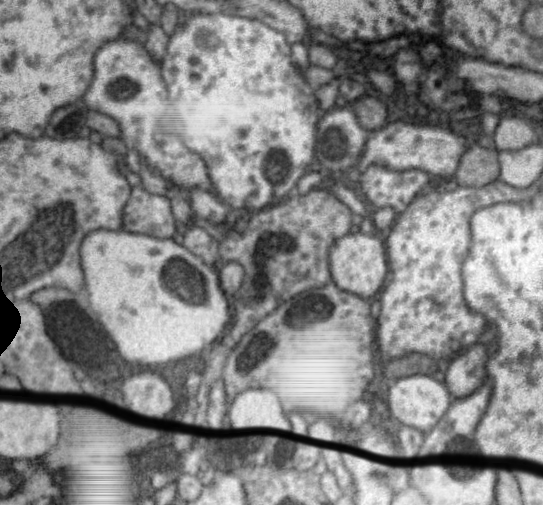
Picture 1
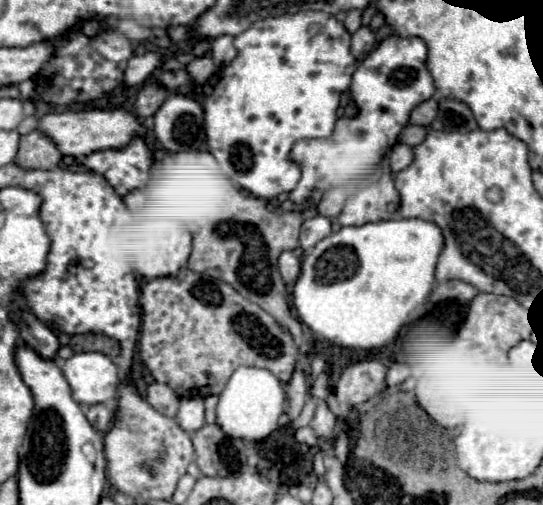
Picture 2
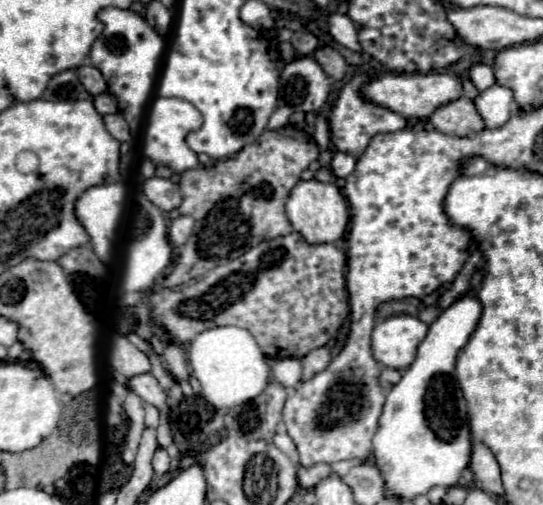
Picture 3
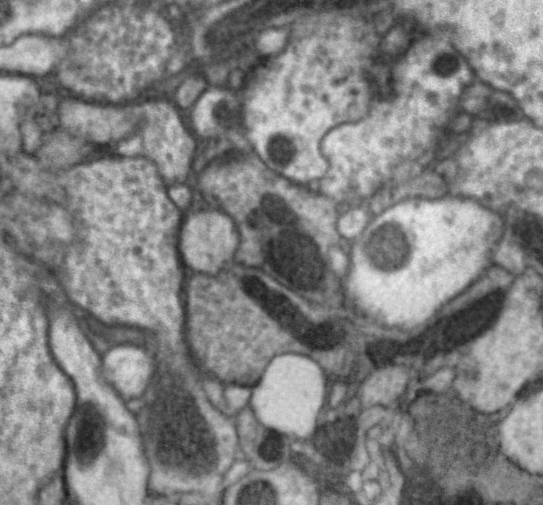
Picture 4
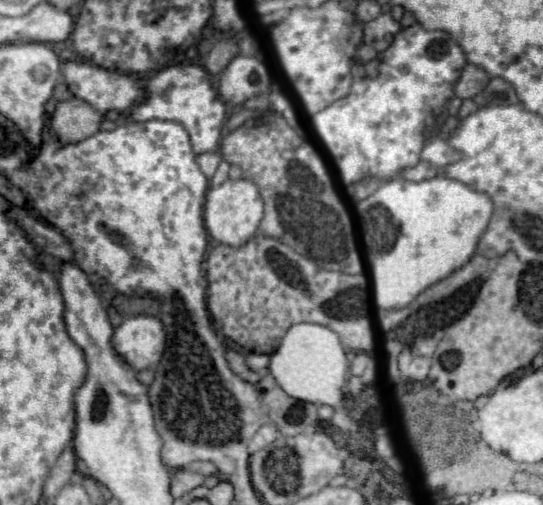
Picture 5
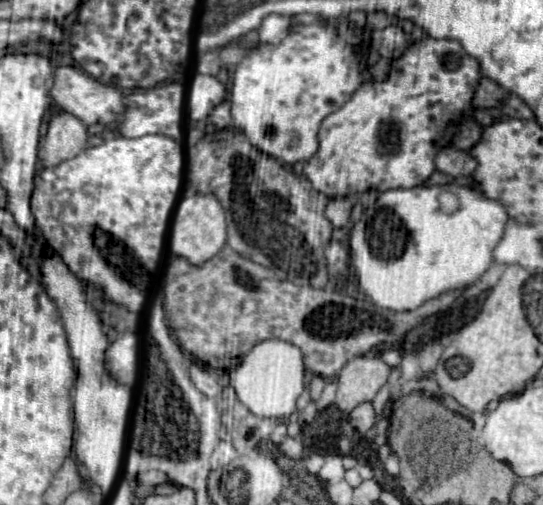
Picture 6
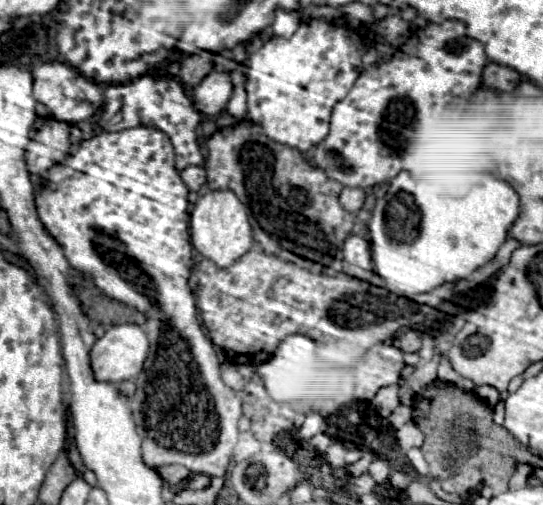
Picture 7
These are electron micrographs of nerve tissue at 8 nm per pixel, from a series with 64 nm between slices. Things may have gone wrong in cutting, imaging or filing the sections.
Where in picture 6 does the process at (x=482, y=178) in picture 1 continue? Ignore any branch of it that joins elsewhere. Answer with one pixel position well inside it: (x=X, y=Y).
(x=65, y=137)

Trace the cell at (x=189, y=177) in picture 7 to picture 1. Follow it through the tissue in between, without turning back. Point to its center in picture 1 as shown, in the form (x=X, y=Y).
(x=383, y=219)

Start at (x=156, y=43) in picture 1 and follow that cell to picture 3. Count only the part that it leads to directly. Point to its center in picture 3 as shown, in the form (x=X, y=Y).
(x=156, y=14)

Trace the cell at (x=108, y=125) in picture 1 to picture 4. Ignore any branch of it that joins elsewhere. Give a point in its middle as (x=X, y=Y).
(x=474, y=100)

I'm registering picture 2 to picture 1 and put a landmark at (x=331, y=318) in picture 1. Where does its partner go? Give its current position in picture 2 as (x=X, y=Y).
(x=182, y=298)

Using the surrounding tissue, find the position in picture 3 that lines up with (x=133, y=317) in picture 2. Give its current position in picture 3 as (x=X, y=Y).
(x=355, y=279)

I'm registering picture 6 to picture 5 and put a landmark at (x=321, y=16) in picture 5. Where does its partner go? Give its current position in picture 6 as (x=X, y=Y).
(x=335, y=20)

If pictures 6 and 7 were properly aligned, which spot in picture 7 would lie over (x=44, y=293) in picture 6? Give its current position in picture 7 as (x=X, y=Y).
(x=41, y=290)

